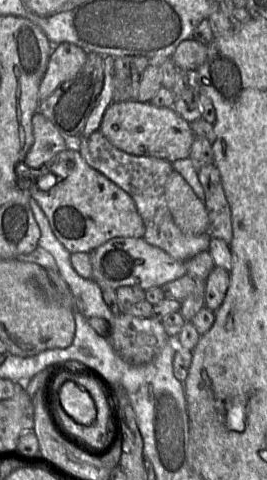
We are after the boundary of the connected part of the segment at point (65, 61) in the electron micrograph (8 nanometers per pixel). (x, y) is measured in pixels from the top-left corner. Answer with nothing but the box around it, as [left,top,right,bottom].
[39,42,87,102]

